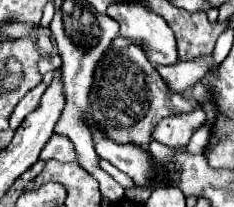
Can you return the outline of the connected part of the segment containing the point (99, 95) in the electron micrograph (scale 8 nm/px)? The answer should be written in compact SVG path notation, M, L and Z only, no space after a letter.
M136 45L126 47L118 53L106 53L102 61L96 67L94 83L90 91L90 103L92 103L92 117L100 123L102 129L106 129L108 137L116 143L148 143L152 139L152 129L156 127L156 121L160 117L168 117L168 113L180 113L180 111L192 111L200 105L206 111L214 111L212 103L200 103L188 95L172 93L154 65L146 59L144 51Z

